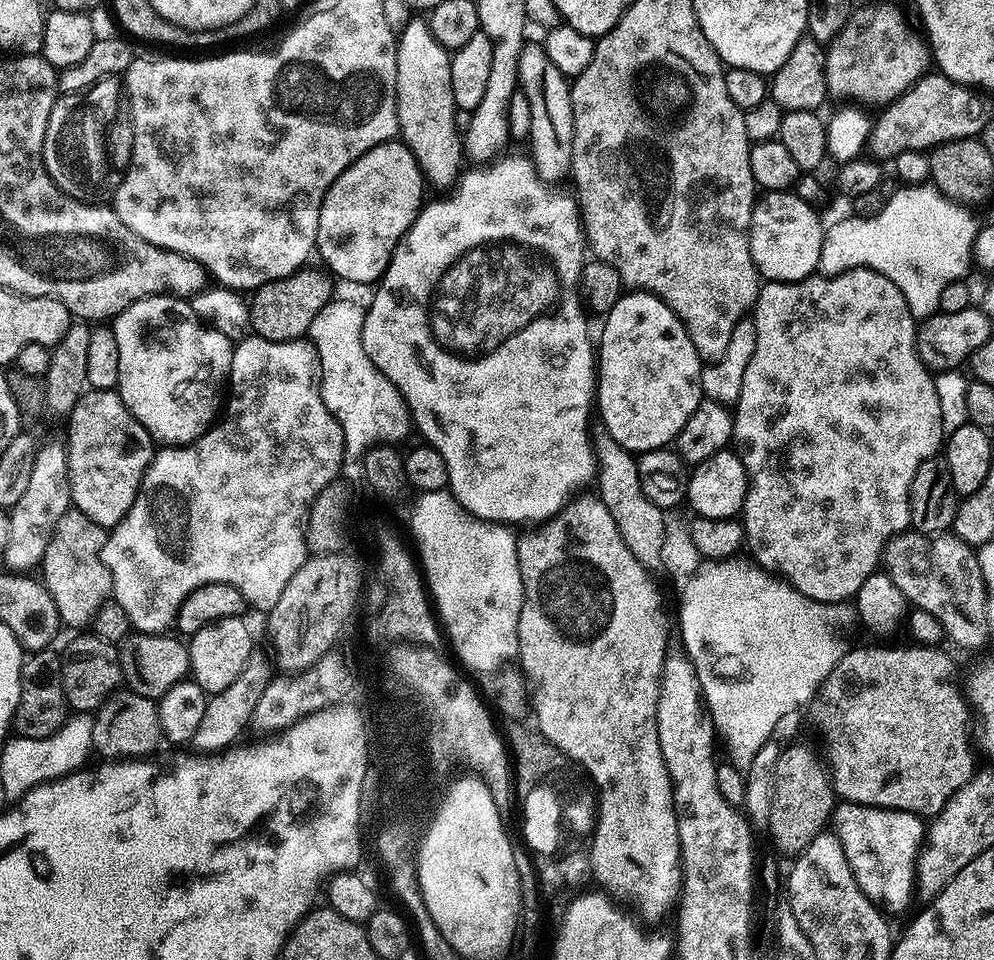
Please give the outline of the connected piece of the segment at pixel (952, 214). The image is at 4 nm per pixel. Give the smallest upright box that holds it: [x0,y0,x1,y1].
[819,186,978,306]

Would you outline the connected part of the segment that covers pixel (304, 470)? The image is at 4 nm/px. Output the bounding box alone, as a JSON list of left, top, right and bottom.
[100,334,346,634]

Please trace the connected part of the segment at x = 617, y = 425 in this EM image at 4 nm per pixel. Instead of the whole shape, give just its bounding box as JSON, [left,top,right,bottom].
[594,290,702,454]

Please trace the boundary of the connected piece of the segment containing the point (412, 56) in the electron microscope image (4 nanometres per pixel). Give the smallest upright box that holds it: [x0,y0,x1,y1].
[396,18,466,189]

